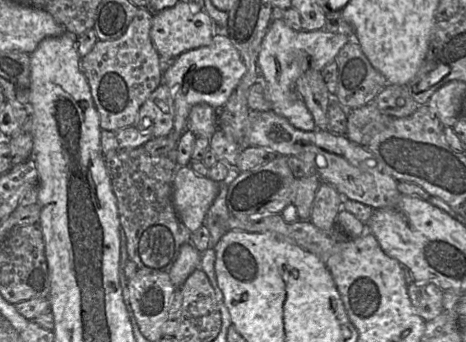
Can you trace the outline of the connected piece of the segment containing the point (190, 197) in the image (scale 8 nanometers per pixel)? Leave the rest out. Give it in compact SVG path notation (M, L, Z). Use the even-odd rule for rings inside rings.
M190 166L178 167L173 181L172 204L190 233L204 225L219 186L219 183L208 177L198 176Z

